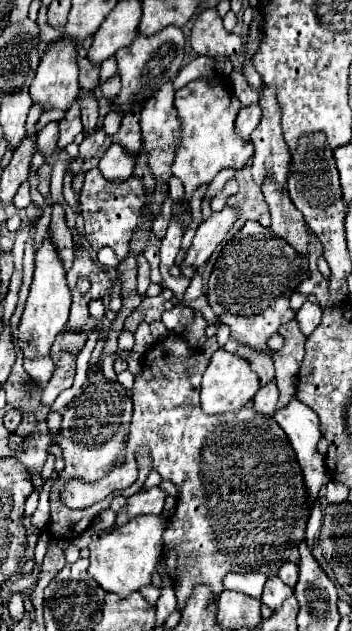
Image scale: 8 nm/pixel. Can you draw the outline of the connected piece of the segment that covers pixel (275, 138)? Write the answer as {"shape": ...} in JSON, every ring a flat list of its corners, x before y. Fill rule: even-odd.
{"shape":[[262,86,260,92,260,108,262,108,262,120,258,128,252,132,252,144,256,148,252,156,252,176,256,184,262,184,264,172,270,172,272,178,284,186,286,184,286,172,290,166,290,150,284,142,280,120,282,112,278,108,276,90]]}

